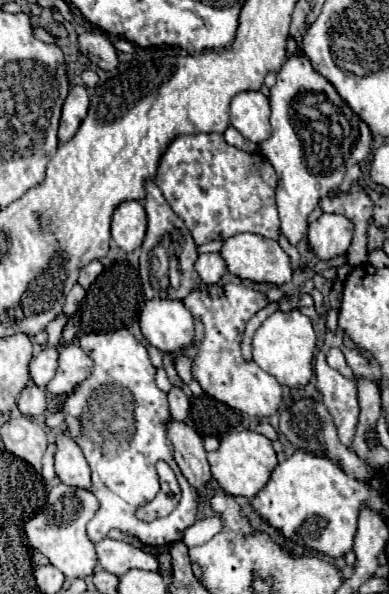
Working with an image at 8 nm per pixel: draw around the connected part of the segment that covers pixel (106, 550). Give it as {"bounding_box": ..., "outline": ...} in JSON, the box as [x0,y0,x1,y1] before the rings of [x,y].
{"bounding_box":[96,538,158,576],"outline":[[[106,538],[100,544],[96,544],[96,552],[100,566],[116,576],[126,574],[132,568],[158,570],[158,558],[152,552],[140,550],[128,542]]]}

